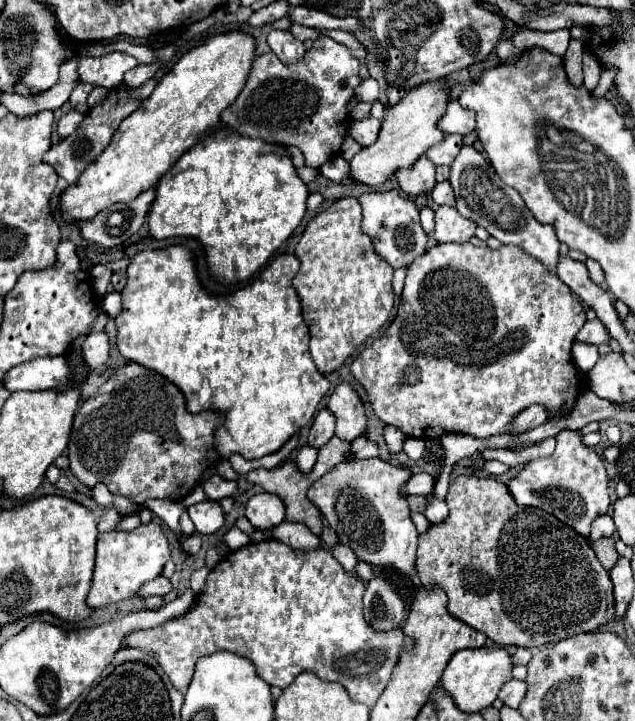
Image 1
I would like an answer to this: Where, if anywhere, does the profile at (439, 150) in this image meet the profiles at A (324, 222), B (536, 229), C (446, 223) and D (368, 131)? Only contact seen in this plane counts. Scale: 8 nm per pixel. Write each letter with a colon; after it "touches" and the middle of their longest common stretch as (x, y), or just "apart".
A: apart
B: touches (456, 156)
C: apart
D: apart

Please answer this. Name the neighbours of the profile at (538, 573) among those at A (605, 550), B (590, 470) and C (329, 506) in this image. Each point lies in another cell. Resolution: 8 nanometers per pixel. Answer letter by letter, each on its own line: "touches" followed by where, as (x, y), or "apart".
A: touches (597, 557)
B: touches (545, 511)
C: touches (416, 550)

